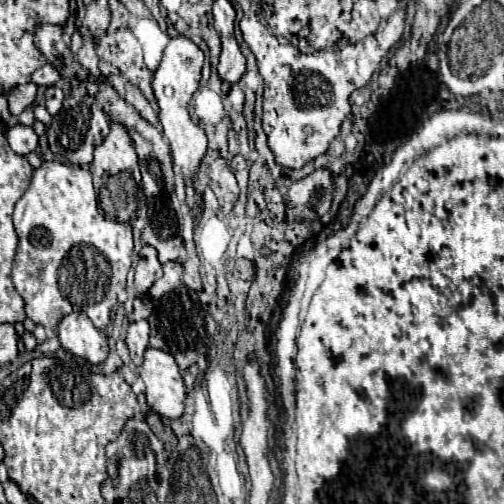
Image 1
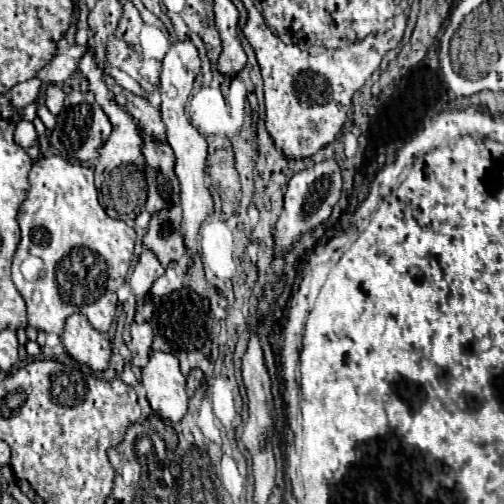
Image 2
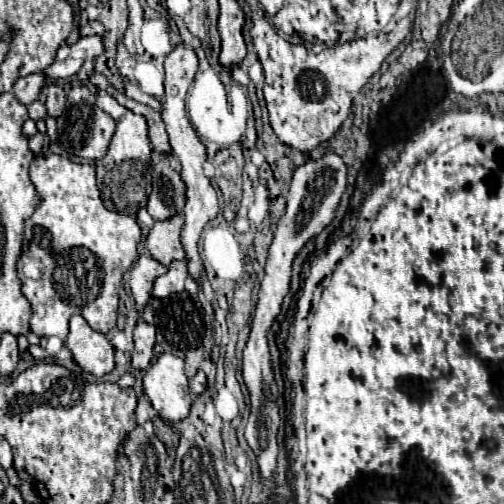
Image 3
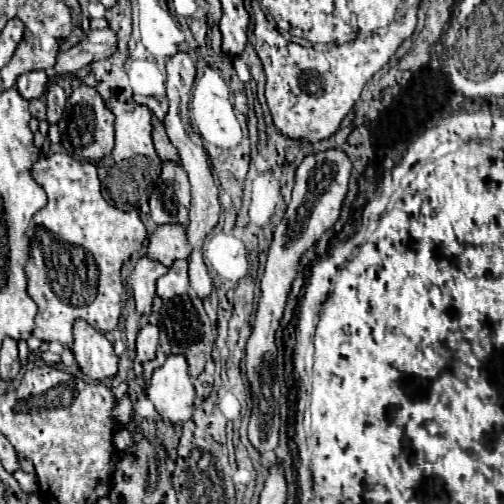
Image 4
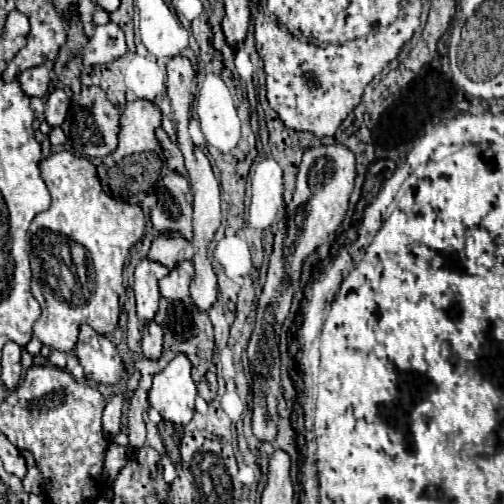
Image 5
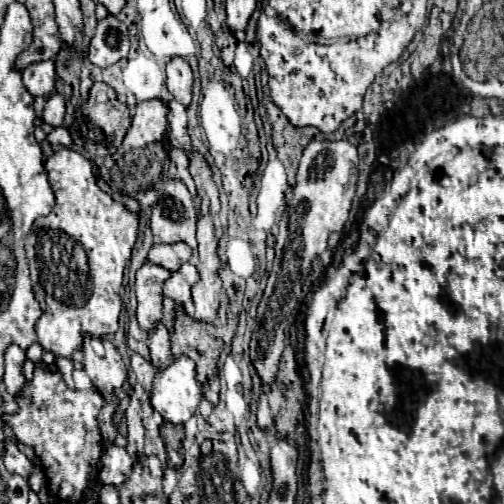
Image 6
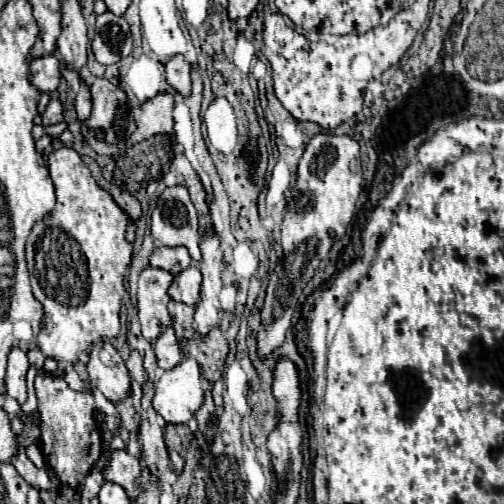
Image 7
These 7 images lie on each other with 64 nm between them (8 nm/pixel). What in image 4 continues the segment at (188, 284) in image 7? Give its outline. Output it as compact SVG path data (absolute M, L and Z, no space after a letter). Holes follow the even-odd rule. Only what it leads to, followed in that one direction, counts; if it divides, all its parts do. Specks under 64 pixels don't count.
M176 260L176 264L170 266L168 274L164 274L156 286L158 286L158 296L164 300L174 296L186 296L188 294L188 262Z

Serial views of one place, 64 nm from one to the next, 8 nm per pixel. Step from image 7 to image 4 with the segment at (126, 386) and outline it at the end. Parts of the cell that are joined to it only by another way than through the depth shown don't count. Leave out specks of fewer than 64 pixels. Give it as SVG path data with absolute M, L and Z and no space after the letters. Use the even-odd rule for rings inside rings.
M76 320L74 324L72 352L80 370L92 380L114 378L118 372L118 356L112 344L84 320Z

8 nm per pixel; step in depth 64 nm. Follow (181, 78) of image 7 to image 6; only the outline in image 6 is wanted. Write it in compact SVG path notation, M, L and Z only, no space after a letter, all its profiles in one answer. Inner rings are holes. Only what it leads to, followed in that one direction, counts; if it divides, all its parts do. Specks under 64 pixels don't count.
M176 56L176 58L172 58L172 60L166 64L166 74L168 74L166 84L168 84L170 94L172 94L180 104L188 106L190 100L192 100L192 80L194 80L190 64L188 64L184 58Z

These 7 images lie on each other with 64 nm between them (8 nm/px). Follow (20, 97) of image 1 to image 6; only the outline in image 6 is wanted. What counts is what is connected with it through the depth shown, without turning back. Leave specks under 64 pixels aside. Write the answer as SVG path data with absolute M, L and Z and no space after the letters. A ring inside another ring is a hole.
M42 60L42 62L30 64L28 68L24 68L22 78L28 92L32 92L34 96L50 96L56 84L54 60Z

